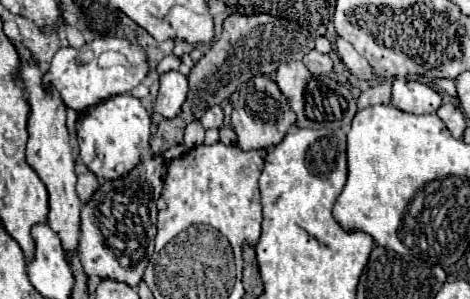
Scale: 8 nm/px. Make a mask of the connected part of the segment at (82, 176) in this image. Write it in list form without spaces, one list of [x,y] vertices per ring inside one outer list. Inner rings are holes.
[[[76,161],[76,175],[78,175],[78,185],[76,185],[76,191],[78,191],[78,197],[82,203],[86,203],[94,191],[98,189],[98,179],[96,175],[82,163],[82,161]]]

